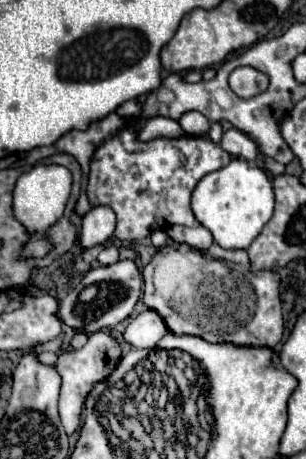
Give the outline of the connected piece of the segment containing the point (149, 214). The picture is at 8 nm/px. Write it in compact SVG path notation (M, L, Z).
M125 126L107 138L91 158L89 174L89 202L91 206L109 206L117 216L113 238L141 240L151 236L157 228L173 224L195 226L197 220L191 212L191 192L197 182L215 170L229 164L229 154L207 138L155 138L149 142L137 140L137 128Z

